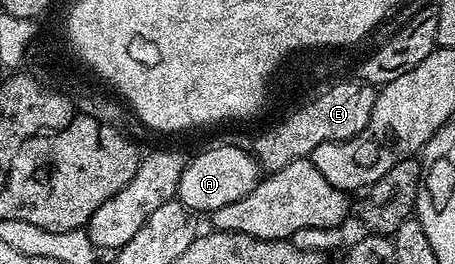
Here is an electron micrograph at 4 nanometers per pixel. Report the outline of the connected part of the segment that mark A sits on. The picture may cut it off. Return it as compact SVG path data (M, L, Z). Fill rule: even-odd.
M218 145L215 149L206 149L203 153L196 154L194 158L191 156L187 160L184 171L180 175L176 197L187 209L191 211L203 209L203 214L209 215L215 209L228 207L228 203L236 203L236 199L244 199L244 195L248 195L248 191L252 191L258 186L259 180L260 166L258 159L249 148L241 149L238 145Z

